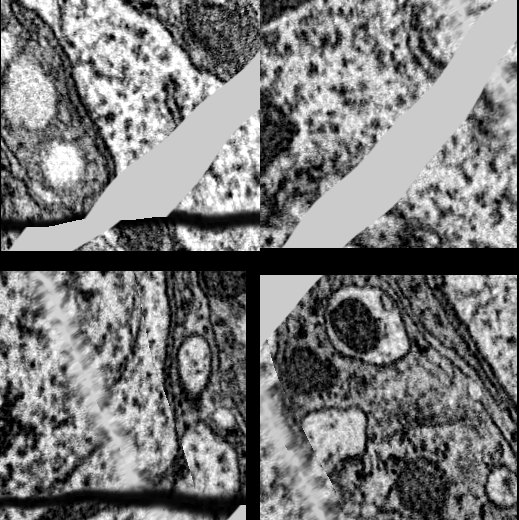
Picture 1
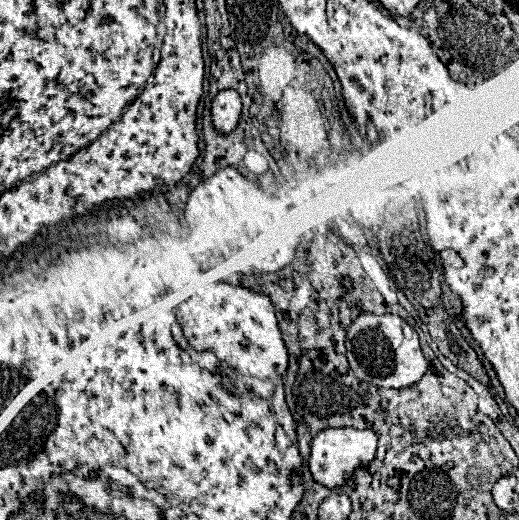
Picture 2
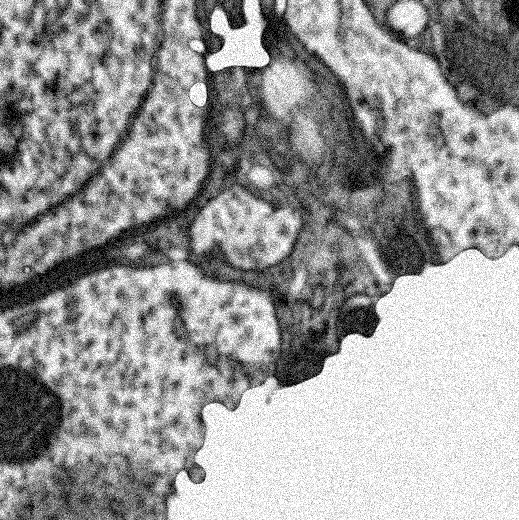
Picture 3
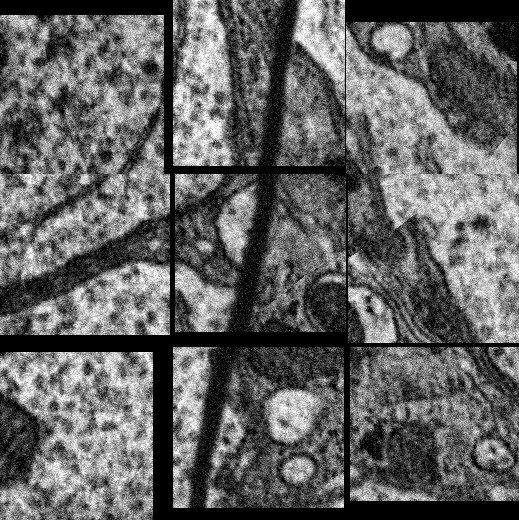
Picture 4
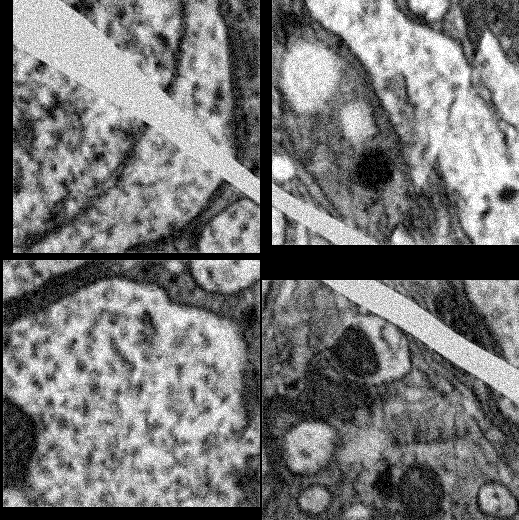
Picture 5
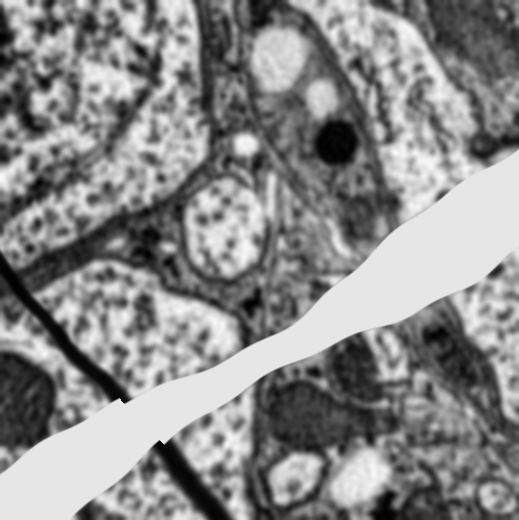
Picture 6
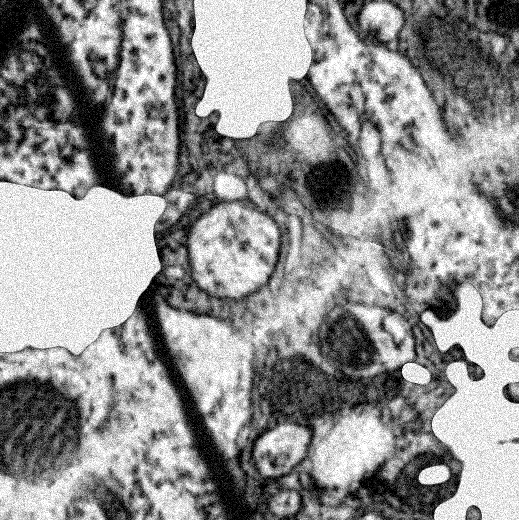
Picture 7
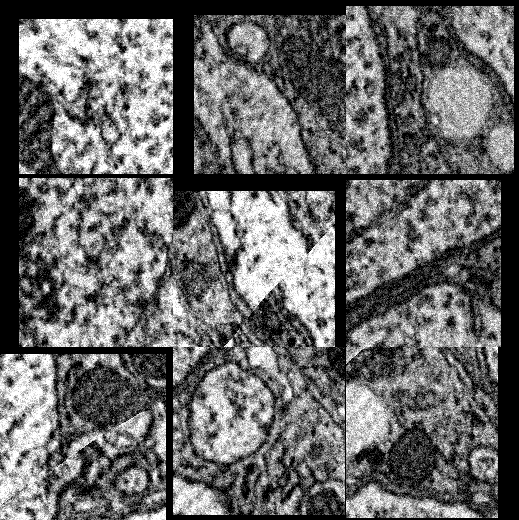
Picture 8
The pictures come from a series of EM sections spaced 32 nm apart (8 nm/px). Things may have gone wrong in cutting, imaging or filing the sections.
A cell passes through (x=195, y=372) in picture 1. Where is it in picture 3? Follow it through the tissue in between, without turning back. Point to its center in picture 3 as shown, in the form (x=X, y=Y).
(x=233, y=123)

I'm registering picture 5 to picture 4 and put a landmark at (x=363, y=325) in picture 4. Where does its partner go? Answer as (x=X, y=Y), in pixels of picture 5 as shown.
(x=379, y=354)

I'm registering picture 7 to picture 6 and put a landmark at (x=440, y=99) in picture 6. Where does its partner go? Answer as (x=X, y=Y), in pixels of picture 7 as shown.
(x=435, y=138)

